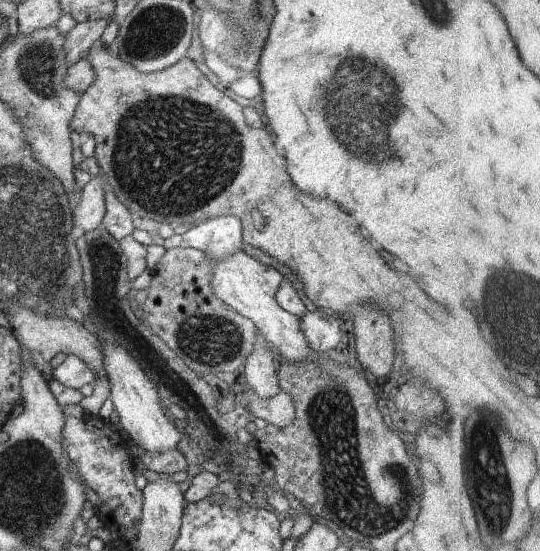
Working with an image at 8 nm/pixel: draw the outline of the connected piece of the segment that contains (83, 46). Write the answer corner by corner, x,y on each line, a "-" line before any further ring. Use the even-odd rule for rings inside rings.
89,20
77,25
66,35
63,48
67,51
69,66
76,64
82,57
87,56
101,36
105,33
110,20

